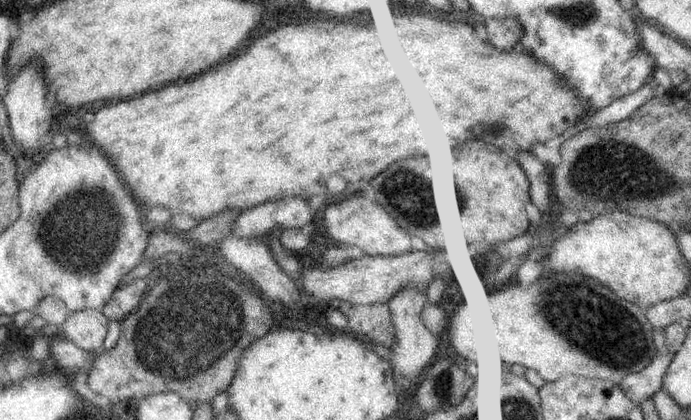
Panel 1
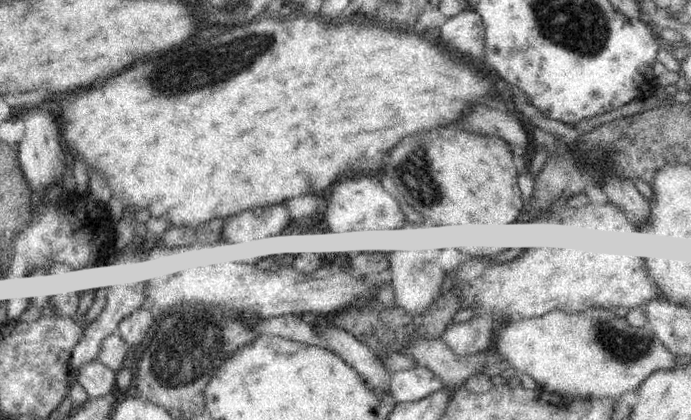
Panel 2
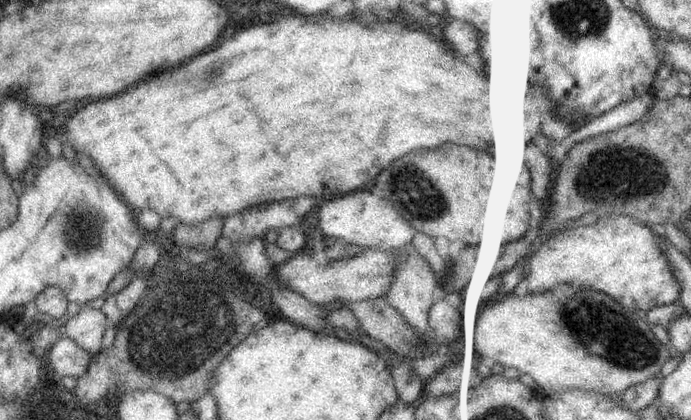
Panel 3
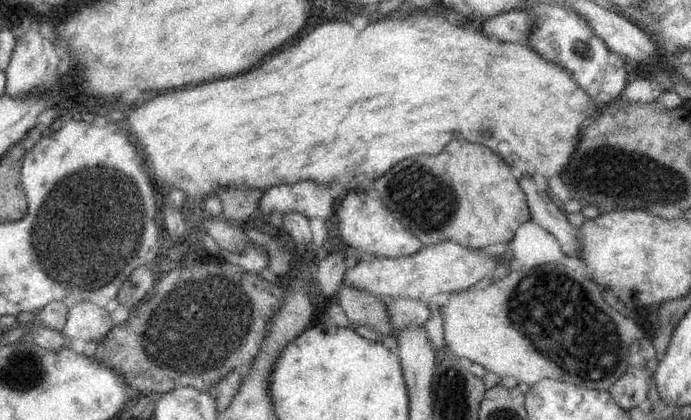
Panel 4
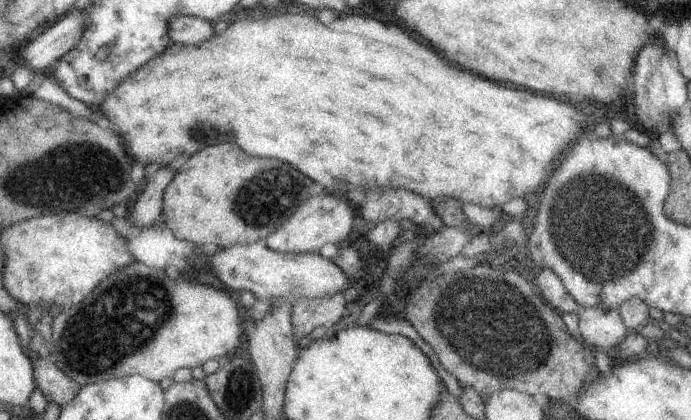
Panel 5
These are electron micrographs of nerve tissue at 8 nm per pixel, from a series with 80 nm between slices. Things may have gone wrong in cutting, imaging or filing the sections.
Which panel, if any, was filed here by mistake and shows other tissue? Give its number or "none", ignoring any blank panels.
none

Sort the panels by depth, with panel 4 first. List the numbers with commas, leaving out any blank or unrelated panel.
4, 5, 1, 3, 2

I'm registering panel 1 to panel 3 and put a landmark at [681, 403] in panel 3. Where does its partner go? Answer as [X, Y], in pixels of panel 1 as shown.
[677, 395]

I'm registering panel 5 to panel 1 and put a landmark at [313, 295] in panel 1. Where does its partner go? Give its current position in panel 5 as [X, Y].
[366, 292]

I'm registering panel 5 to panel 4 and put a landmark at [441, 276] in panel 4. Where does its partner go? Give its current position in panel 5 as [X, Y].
[245, 272]

